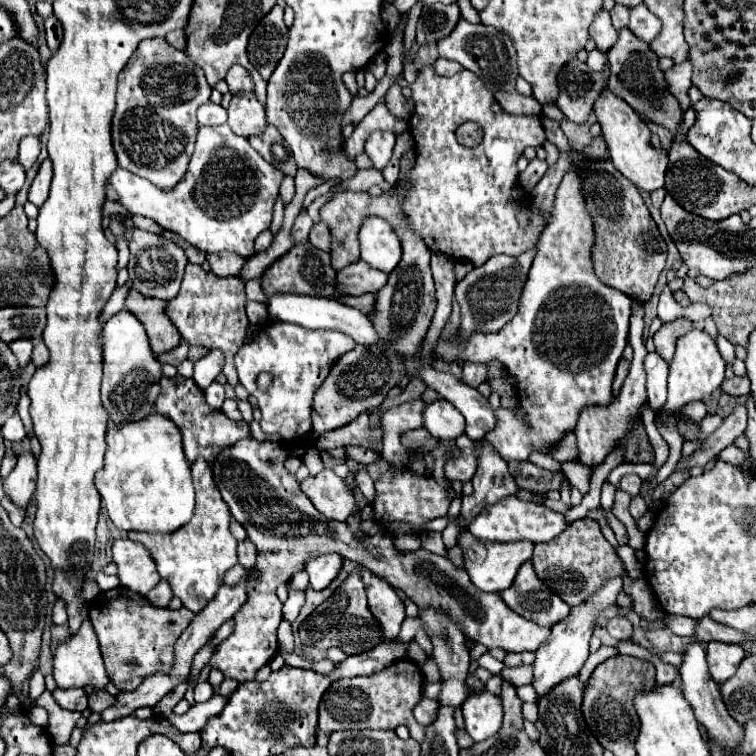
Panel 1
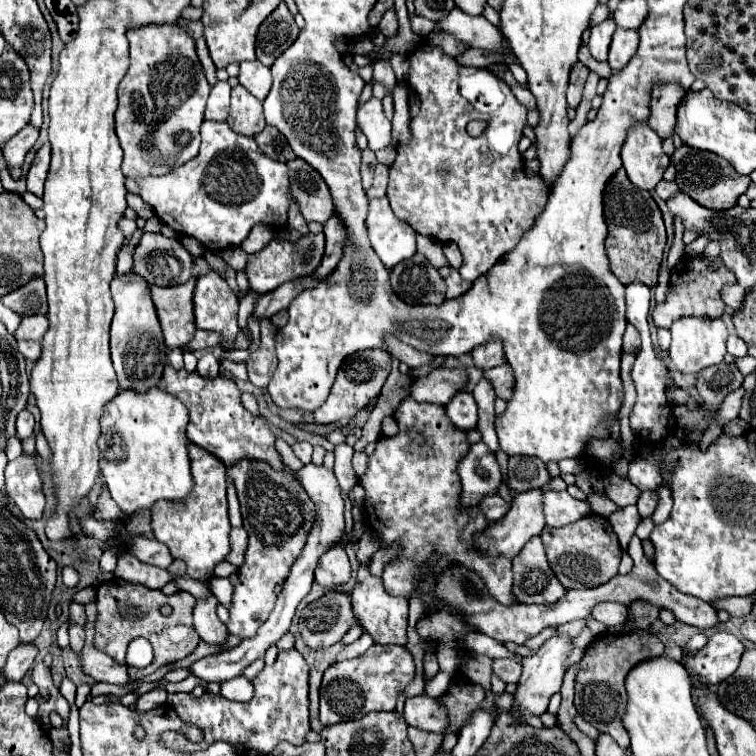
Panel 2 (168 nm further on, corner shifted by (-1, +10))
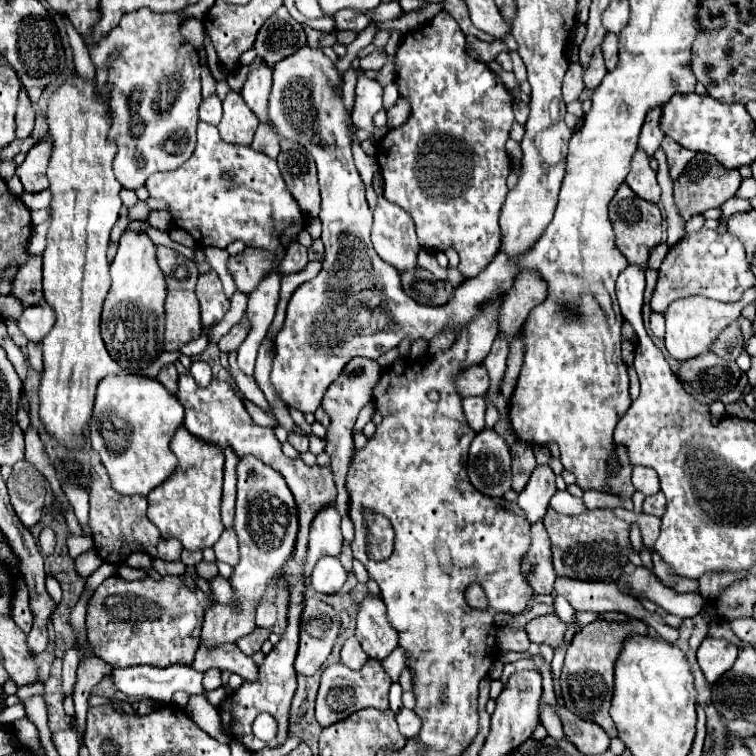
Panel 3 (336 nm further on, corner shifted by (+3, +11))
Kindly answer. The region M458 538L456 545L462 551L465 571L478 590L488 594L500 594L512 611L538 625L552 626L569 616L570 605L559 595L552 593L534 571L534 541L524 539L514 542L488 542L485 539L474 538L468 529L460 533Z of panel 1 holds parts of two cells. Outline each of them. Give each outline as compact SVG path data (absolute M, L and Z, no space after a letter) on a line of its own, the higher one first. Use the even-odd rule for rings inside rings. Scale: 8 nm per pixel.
M468 529L460 533L458 538L456 545L462 551L465 571L469 574L474 586L488 594L500 594L503 590L512 587L518 569L525 561L532 560L536 545L530 539L514 542L488 542L485 539L474 538Z
M532 560L518 569L512 587L500 593L512 611L538 625L552 626L569 616L570 605L538 579Z

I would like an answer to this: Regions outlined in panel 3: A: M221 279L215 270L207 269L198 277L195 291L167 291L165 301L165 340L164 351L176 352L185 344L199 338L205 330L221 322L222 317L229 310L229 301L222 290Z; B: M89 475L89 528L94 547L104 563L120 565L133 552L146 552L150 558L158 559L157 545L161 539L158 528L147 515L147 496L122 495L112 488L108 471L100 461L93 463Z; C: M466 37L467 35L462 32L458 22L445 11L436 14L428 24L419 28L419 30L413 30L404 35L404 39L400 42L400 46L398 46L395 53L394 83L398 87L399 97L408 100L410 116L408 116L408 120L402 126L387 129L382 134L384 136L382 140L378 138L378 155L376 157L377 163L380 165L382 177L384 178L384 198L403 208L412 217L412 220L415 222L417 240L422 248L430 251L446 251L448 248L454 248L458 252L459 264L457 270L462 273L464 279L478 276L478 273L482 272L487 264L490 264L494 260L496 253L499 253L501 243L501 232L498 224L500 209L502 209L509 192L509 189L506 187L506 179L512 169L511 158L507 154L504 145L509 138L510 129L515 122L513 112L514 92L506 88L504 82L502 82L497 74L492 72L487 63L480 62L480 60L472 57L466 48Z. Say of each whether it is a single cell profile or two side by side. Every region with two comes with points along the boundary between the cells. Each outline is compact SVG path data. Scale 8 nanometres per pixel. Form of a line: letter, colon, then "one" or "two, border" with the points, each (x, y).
A: two, border (195, 291), (200, 311), (204, 331)
B: one
C: one

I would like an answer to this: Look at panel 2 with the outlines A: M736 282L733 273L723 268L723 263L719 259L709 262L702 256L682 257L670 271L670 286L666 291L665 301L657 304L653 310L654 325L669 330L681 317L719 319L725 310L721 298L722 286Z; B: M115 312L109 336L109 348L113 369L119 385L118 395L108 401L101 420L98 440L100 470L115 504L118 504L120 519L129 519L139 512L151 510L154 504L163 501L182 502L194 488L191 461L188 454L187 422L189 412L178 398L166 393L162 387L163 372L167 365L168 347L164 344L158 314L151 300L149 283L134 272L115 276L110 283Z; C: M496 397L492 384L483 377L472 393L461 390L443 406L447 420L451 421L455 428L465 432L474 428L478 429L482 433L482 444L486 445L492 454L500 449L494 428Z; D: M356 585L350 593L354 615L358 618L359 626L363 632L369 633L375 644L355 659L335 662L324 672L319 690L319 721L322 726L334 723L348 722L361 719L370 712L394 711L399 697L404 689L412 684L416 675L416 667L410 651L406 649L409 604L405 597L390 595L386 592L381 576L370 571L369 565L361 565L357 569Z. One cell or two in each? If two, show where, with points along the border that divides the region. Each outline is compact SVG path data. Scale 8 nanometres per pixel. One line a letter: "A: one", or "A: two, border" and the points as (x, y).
A: one
B: two, border (161, 386), (153, 386), (142, 393), (120, 391)
C: two, border (472, 393), (471, 395), (476, 405), (476, 427)
D: two, border (375, 644), (392, 643), (404, 646)

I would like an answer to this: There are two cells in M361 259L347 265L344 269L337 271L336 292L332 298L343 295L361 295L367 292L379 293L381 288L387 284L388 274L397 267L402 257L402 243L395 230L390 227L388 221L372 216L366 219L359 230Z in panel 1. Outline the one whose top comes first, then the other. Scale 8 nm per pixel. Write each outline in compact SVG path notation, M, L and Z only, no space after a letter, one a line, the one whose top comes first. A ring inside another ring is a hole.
M372 216L359 230L361 259L385 274L391 273L402 257L402 243L388 221Z
M359 260L337 271L336 292L332 298L343 295L361 295L367 292L379 293L387 284L388 274L370 267L365 261Z

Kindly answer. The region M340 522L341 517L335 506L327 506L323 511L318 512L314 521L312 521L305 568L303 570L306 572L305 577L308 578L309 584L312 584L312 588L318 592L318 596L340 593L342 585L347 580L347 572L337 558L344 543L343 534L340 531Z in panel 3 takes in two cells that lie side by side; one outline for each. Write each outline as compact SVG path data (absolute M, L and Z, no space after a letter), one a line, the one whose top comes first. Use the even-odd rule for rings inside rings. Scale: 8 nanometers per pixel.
M327 506L318 512L309 533L309 544L305 568L305 577L309 577L317 560L324 556L338 557L343 546L341 517L335 506Z
M324 556L317 560L313 571L308 577L309 584L318 592L318 596L334 595L340 593L342 585L346 582L347 572L337 557Z

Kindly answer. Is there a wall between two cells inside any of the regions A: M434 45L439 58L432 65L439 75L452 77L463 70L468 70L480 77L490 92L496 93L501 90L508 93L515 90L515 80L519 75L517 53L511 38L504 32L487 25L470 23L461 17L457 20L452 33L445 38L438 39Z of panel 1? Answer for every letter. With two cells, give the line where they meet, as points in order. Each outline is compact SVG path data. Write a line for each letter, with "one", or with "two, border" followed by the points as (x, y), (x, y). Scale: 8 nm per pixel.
A: two, border (439, 57), (456, 61), (464, 69)

